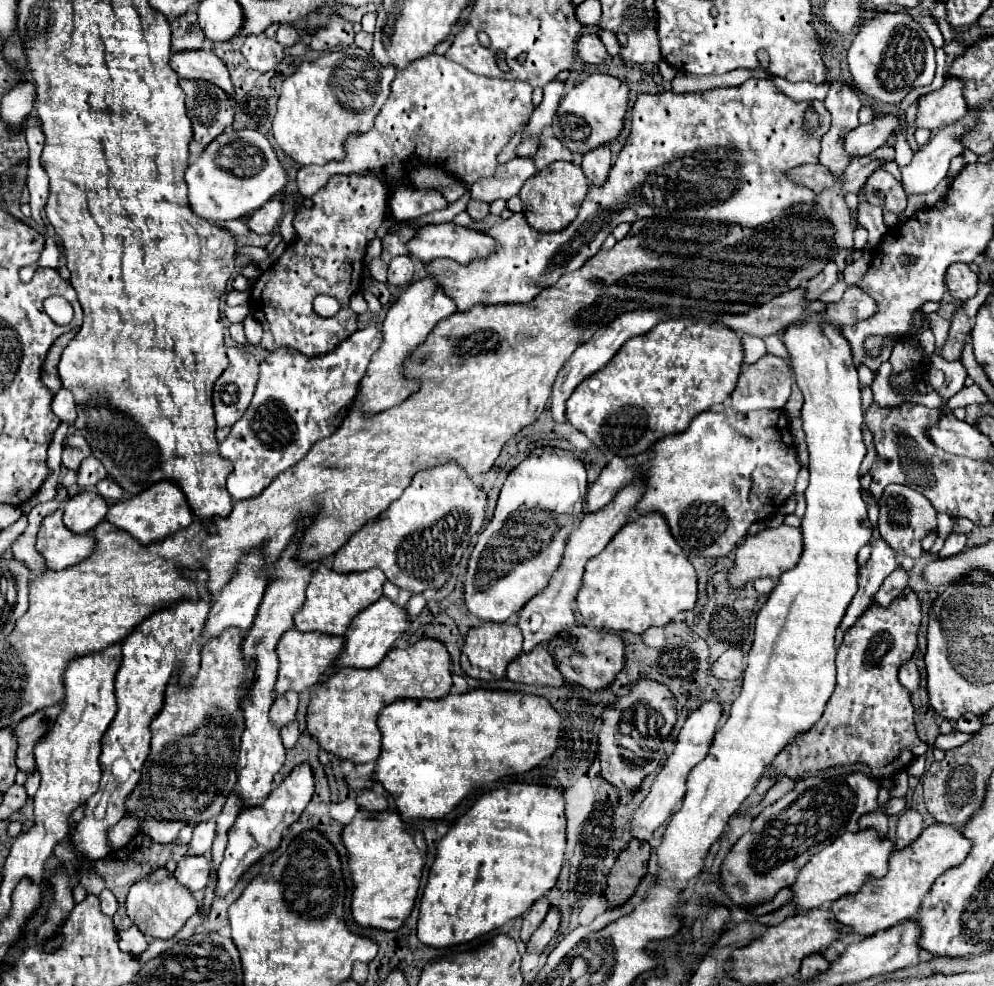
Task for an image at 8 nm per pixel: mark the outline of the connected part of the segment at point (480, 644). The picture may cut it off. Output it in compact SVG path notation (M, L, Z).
M483 621L477 627L471 627L461 653L469 659L469 665L473 671L469 671L469 677L481 679L481 681L489 681L489 679L503 679L505 677L505 669L507 665L523 651L523 637L521 637L521 629L517 625L509 625L509 623L491 623L491 621Z

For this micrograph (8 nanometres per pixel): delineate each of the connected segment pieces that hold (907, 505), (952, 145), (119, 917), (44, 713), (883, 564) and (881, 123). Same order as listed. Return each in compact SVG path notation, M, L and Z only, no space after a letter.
M889 485L881 495L881 513L879 513L879 533L881 537L897 551L909 557L919 557L923 553L921 539L937 529L937 511L921 493L909 489L907 485Z
M967 113L961 121L957 121L957 125L949 125L945 129L941 129L941 133L935 133L931 137L931 141L919 149L919 153L913 155L913 161L901 169L901 177L903 177L903 189L909 193L909 195L921 195L921 193L929 193L933 191L939 181L943 181L947 177L947 171L949 171L949 163L953 157L961 155L963 153L963 145L959 145L959 137L975 123L975 115Z
M137 833L137 839L133 839L127 847L123 847L122 849L111 853L109 857L105 857L105 859L99 859L99 861L95 861L93 863L93 869L95 869L95 873L99 875L99 877L103 877L103 881L105 881L105 887L109 889L109 891L113 891L115 893L115 897L119 899L119 910L113 916L113 923L117 930L125 930L129 929L133 923L126 914L125 908L125 897L127 897L127 891L131 889L131 885L135 885L137 881L141 881L141 879L145 879L145 877L149 877L149 873L153 873L155 869L159 869L159 867L163 867L169 859L175 859L175 861L179 861L181 857L183 857L183 853L185 853L185 847L175 847L173 843L171 845L159 845L159 843L151 843L151 839L145 835L145 833Z
M59 705L45 707L25 719L21 719L13 727L13 735L17 737L17 767L25 773L35 771L35 757L33 747L41 741L41 737L55 725L57 715L61 713Z
M881 537L871 539L869 545L871 545L871 557L859 569L859 591L855 593L853 601L849 603L849 609L845 611L845 617L843 617L841 625L839 625L843 631L847 631L857 621L857 617L871 603L871 597L881 587L883 579L897 567L895 551Z
M895 115L875 117L871 123L851 129L843 139L843 149L849 157L859 157L859 155L871 153L873 149L881 147L897 127L899 127L899 123L897 123Z

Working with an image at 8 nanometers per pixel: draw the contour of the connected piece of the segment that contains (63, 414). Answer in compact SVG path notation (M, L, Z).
M59 389L59 393L53 397L53 413L63 421L63 423L69 423L73 425L73 421L77 419L77 413L75 413L75 399L73 395L67 391L67 389Z

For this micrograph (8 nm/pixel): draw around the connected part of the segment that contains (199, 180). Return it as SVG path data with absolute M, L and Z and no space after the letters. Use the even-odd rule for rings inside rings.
M227 127L205 147L199 159L187 167L185 181L189 185L191 211L211 223L223 223L253 213L265 201L281 193L287 175L263 133Z

